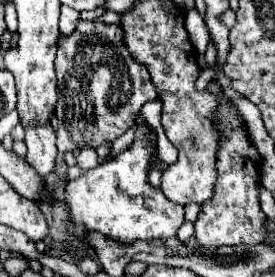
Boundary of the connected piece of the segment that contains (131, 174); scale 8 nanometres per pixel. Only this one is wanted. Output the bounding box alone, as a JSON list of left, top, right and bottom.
[67,122,185,244]

